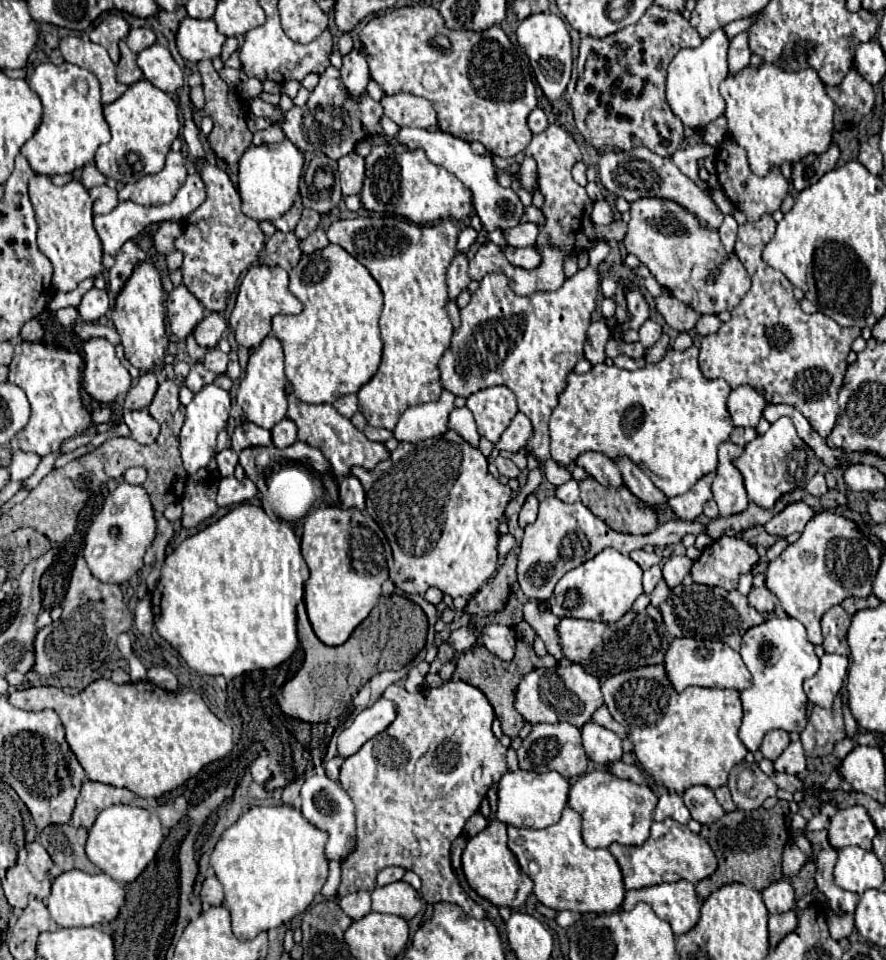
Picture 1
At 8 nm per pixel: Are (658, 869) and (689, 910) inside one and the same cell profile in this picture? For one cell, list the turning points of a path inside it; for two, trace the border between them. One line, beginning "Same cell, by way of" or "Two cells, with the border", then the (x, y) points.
Two cells, with the border (626, 891), (648, 888), (649, 886), (654, 886), (657, 884), (678, 882), (679, 880), (688, 880), (689, 882), (691, 882), (691, 884), (695, 885)

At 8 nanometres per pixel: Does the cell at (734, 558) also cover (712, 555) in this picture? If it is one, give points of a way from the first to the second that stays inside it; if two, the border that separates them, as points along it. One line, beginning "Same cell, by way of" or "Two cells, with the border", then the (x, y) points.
Same cell, by way of (723, 555)

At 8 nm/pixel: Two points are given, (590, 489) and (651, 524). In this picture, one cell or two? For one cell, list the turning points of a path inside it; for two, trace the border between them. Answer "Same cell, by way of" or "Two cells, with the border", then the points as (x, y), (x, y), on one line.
Same cell, by way of (623, 511), (630, 521)

